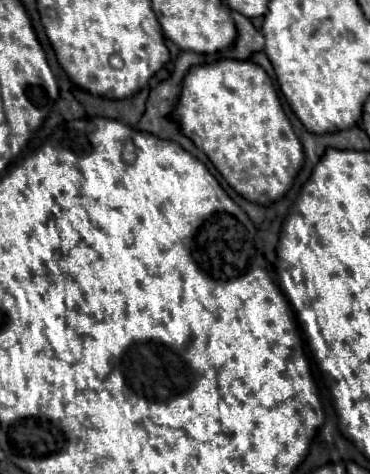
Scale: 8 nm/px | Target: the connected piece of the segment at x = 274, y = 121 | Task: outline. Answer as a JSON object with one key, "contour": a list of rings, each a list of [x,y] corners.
{"contour":[[[219,60],[205,66],[193,66],[183,80],[183,90],[175,108],[175,118],[179,118],[181,130],[187,138],[201,148],[213,162],[217,172],[227,180],[233,190],[239,190],[249,202],[265,204],[269,200],[281,198],[293,184],[301,164],[303,146],[297,140],[265,70],[253,62],[239,60]]]}

